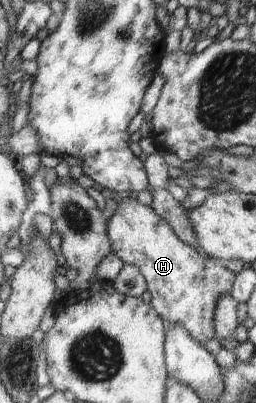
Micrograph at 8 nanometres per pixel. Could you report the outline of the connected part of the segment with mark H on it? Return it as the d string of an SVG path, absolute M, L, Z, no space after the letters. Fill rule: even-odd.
M115 199L118 201L118 209L114 214L108 215L108 237L112 252L116 253L126 265L134 265L142 277L145 278L147 291L150 292L151 305L154 307L164 325L182 325L184 331L192 337L192 340L200 345L211 339L216 339L214 328L214 309L216 301L222 295L230 295L236 279L236 273L227 269L224 262L216 261L202 253L191 249L174 233L170 225L151 209L150 206L142 205L137 199Z

